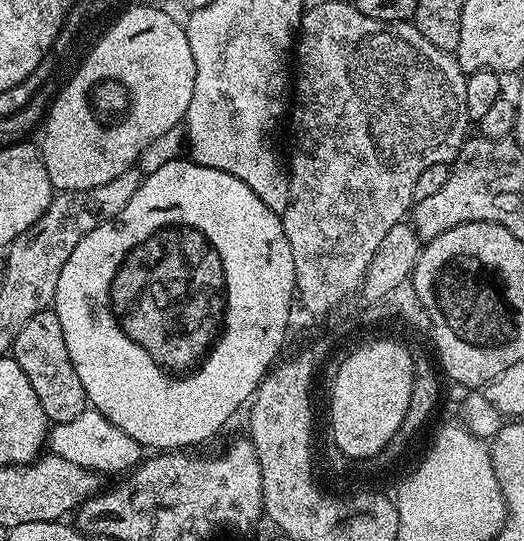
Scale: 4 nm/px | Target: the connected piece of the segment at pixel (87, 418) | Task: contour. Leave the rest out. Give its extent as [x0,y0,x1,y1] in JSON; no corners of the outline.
[48,409,144,473]

